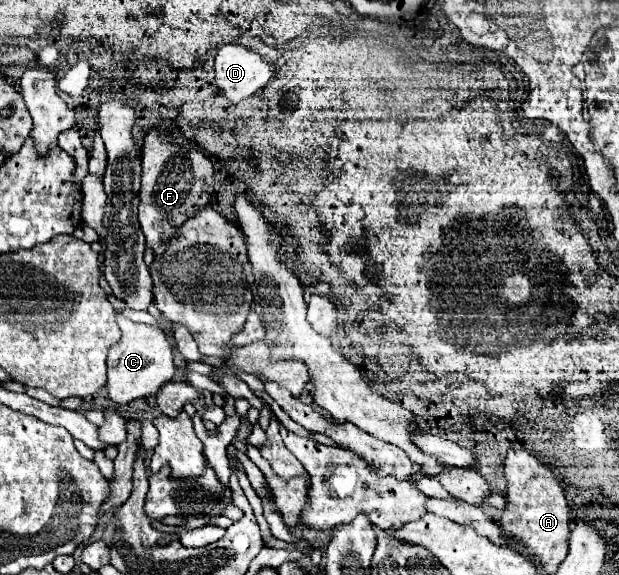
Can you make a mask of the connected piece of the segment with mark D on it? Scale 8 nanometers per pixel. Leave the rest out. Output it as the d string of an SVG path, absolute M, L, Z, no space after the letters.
M237 44L219 48L215 58L215 86L231 104L253 96L273 76L271 66L255 52Z

